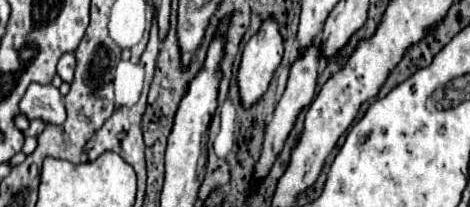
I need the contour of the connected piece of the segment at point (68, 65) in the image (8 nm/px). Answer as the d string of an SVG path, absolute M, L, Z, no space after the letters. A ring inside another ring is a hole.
M64 53L58 61L58 75L62 77L62 81L66 83L72 83L72 77L74 77L74 65L76 65L76 59L74 59L74 53Z

